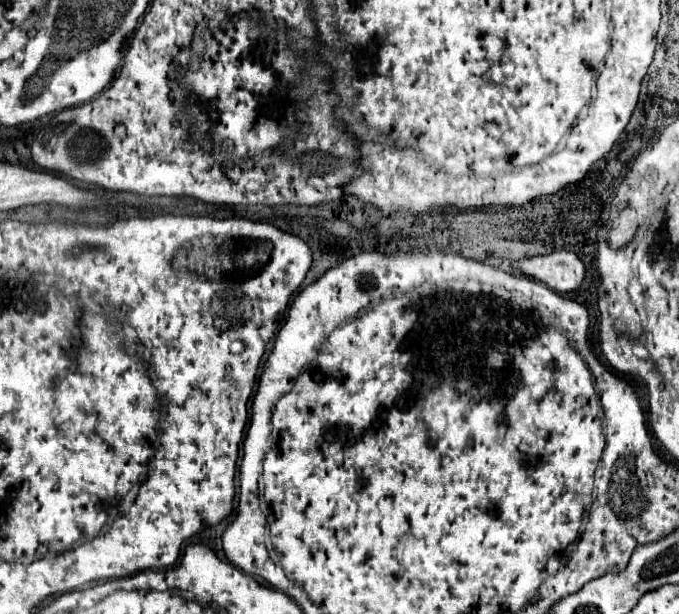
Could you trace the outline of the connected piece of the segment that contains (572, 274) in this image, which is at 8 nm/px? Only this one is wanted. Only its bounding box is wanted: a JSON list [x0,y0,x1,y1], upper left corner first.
[516,251,586,293]

